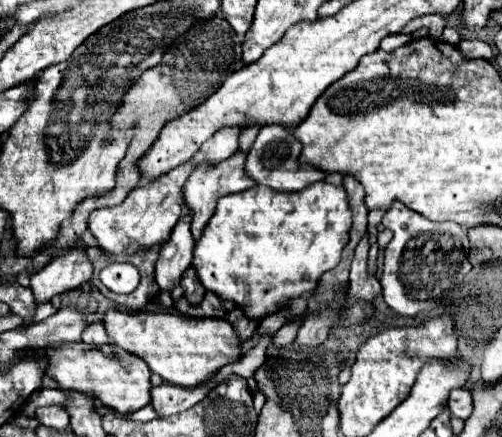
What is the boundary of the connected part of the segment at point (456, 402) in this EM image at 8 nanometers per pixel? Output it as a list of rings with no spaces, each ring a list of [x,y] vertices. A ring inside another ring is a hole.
[[[452,389],[448,397],[448,407],[454,417],[468,419],[472,413],[472,395],[466,389]]]

